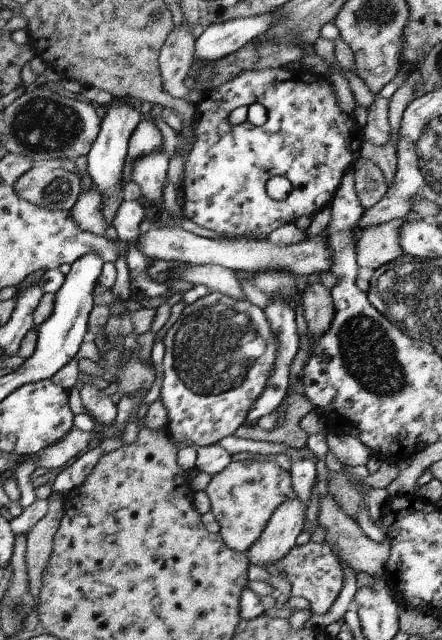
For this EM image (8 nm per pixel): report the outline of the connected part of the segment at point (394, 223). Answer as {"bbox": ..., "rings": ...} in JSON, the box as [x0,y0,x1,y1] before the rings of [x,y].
{"bbox":[356,217,407,270],"rings":[[[407,217],[365,227],[356,239],[356,265],[377,270],[402,255],[398,232]]]}

